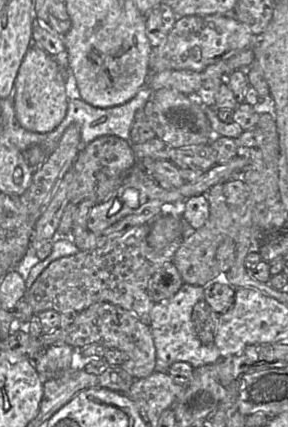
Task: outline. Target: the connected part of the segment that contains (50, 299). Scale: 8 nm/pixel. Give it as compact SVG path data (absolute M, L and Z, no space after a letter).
M145 223L100 248L80 250L53 261L23 296L34 315L46 310L62 313L73 309L80 313L94 303L109 302L131 311L150 326L150 313L155 302L148 294L149 282L165 263L173 261L176 251L187 237L187 225L184 235L162 251L155 251L147 242L150 226L151 223Z

